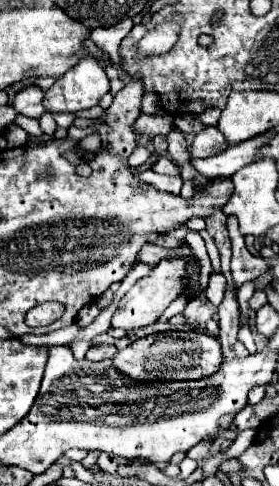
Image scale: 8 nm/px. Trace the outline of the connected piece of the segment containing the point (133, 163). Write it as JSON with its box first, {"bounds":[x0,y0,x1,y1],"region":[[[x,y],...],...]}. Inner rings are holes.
{"bounds":[129,144,151,168],"region":[[[137,144],[137,148],[133,150],[133,154],[129,156],[129,166],[131,168],[139,168],[147,158],[149,158],[151,154],[149,154],[149,150],[147,148],[143,148],[141,144]]]}

